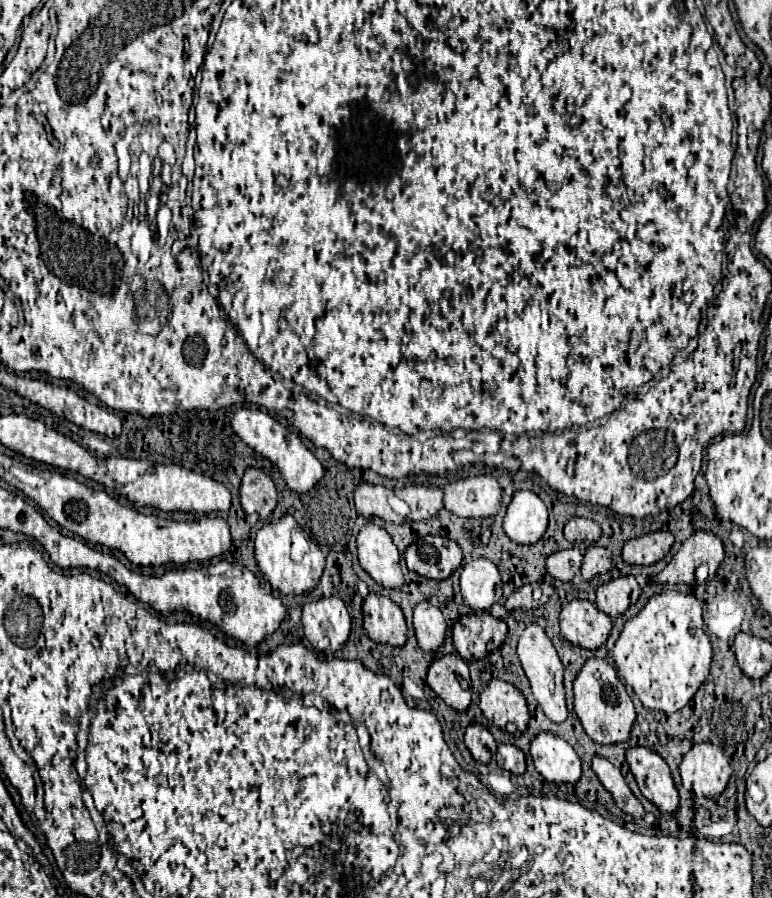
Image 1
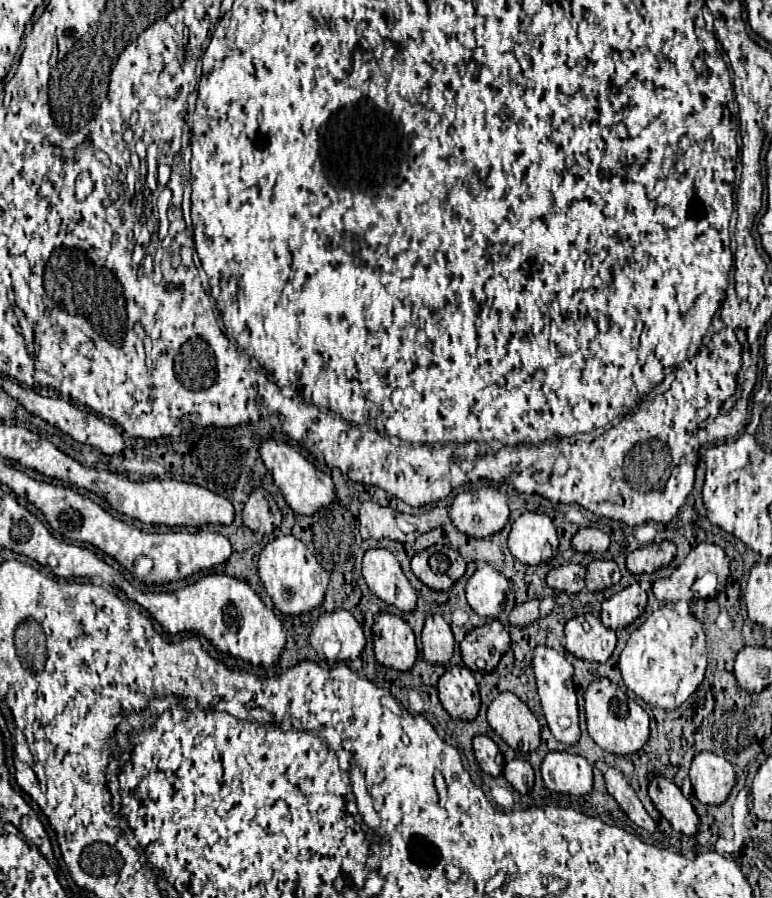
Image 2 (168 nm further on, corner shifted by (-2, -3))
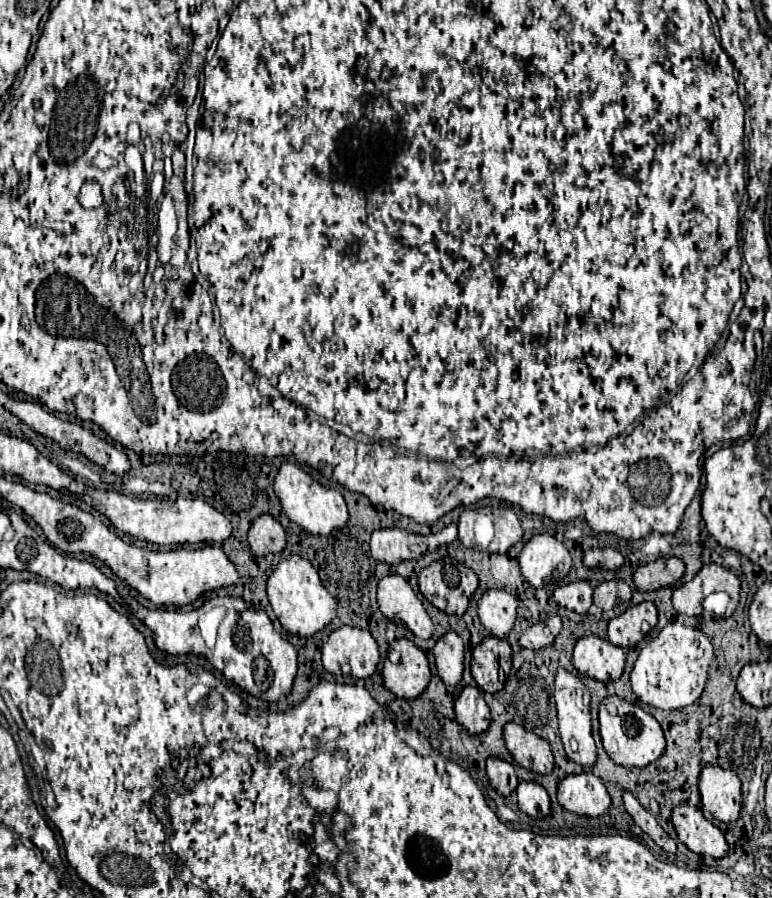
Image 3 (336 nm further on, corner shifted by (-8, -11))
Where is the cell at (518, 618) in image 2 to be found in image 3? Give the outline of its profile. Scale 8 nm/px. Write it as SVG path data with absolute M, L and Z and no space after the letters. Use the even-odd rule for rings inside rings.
M537 623L537 625L531 625L519 639L521 647L525 649L545 649L547 645L553 643L553 635L551 631L545 627L545 623Z

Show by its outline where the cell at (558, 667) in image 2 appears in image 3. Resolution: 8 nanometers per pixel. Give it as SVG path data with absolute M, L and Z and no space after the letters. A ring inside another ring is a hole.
M561 669L555 677L555 701L557 701L557 717L559 717L559 733L565 747L565 753L571 761L591 767L597 761L597 747L591 735L591 711L589 711L589 691L583 681L569 671Z

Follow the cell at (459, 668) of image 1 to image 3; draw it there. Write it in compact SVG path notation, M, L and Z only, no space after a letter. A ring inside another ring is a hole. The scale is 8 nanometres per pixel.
M465 687L461 695L455 701L455 715L459 725L469 733L469 735L479 735L487 731L491 723L491 713L489 705L485 703L483 691L475 687Z

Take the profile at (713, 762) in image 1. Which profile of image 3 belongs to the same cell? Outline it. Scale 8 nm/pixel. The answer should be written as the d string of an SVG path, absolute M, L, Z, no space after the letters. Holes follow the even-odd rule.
M709 765L699 775L703 809L717 821L735 823L741 813L741 781L735 771Z

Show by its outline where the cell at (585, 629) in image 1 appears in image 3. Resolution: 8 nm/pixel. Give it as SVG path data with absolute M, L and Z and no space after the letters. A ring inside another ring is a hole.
M589 635L577 641L573 663L581 675L611 683L623 675L625 651L605 639Z

